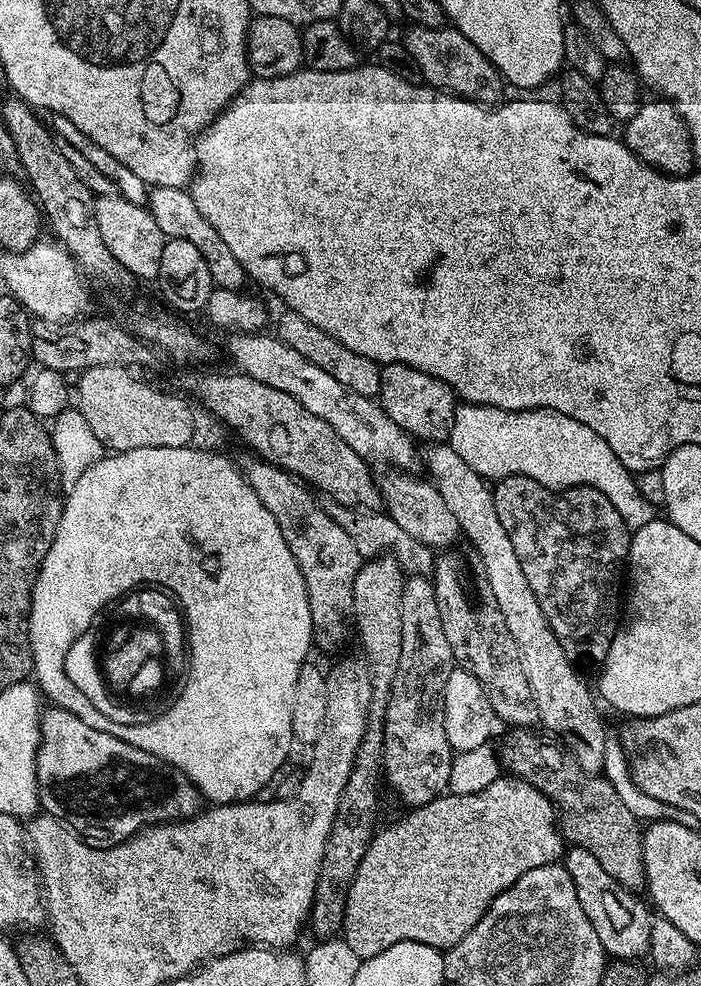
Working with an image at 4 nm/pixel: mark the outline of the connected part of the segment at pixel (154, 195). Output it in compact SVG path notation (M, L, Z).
M170 186L152 188L148 194L146 207L154 218L154 222L158 222L158 230L162 230L166 238L186 238L186 242L198 246L202 259L206 261L206 267L210 270L210 278L215 287L232 291L241 291L244 288L243 284L246 284L244 268L238 262L238 258L234 258L230 246L226 246L218 230L214 230L214 226L206 222L188 188L171 188Z

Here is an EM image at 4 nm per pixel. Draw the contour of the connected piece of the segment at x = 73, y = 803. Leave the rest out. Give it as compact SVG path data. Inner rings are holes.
M48 706L43 709L40 717L40 745L36 751L36 784L40 788L40 802L47 815L67 818L69 821L77 820L81 824L81 828L78 828L79 835L89 841L100 842L103 841L100 839L105 836L108 839L105 841L119 842L153 824L170 824L178 820L191 820L201 811L202 797L199 790L192 785L190 778L186 778L186 774L180 772L179 768L175 768L173 764L168 764L165 760L158 759L153 753L142 750L138 744L127 744L123 735L104 726L95 728L94 725L87 724L86 721L84 716L75 716L64 708Z

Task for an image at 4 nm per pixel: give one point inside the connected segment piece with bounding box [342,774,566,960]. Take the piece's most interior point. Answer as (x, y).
(429, 877)

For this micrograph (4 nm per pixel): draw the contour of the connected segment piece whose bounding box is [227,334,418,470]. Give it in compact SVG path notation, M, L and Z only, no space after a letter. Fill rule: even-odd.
M232 334L227 338L228 352L232 355L232 360L237 369L250 378L258 379L267 386L272 386L277 390L282 390L285 394L290 394L296 398L310 414L322 418L322 422L327 422L342 442L354 450L363 460L372 462L377 460L380 464L388 464L392 470L412 470L418 464L418 448L407 432L401 430L393 420L387 416L373 397L354 394L338 378L333 378L331 374L326 374L322 366L314 366L298 350L290 350L275 335L269 334Z

